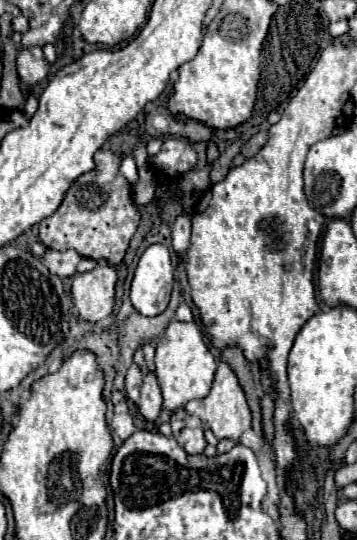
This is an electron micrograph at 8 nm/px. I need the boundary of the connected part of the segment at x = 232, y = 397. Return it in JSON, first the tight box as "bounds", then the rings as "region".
{"bounds":[184,363,250,441],"region":[[[226,363],[218,365],[216,377],[214,377],[214,383],[212,383],[212,389],[210,389],[208,397],[190,401],[184,409],[188,411],[188,415],[196,415],[206,427],[210,427],[212,433],[218,439],[234,439],[234,441],[238,441],[240,435],[246,429],[250,429],[250,409],[248,409],[244,391],[242,391],[242,387],[240,387],[234,371]]]}

